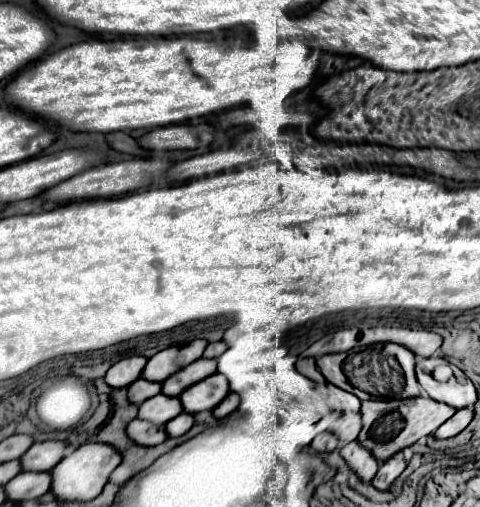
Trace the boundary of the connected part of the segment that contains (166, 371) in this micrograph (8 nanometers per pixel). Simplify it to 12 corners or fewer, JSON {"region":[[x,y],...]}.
{"region":[[196,339],[182,349],[156,353],[142,377],[162,383],[200,359],[208,343]]}

